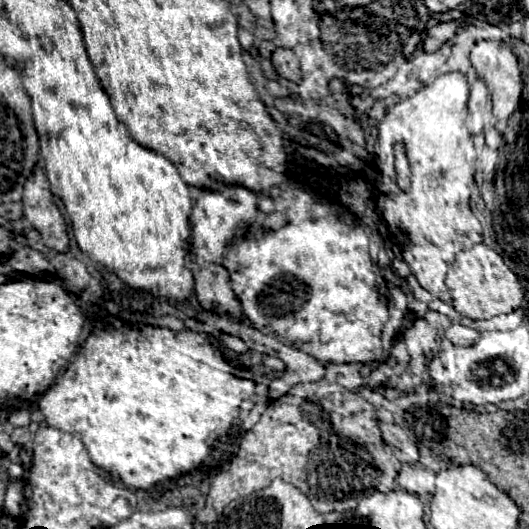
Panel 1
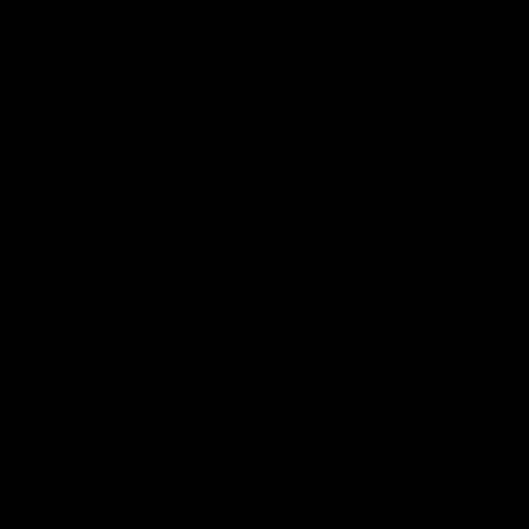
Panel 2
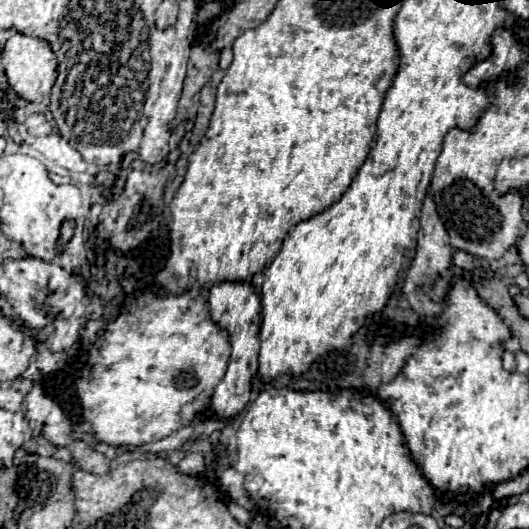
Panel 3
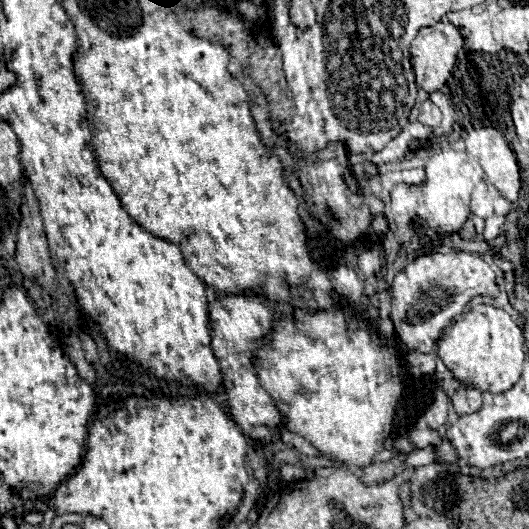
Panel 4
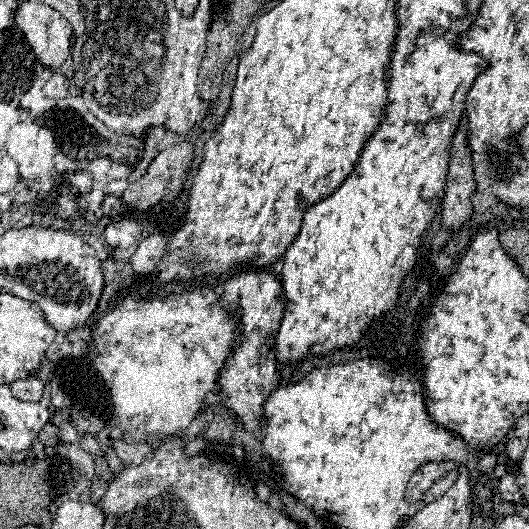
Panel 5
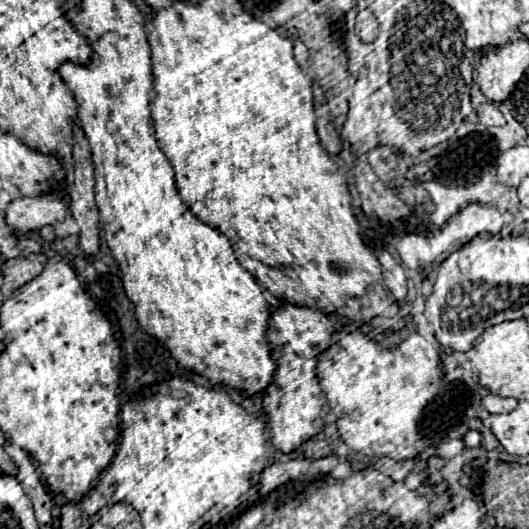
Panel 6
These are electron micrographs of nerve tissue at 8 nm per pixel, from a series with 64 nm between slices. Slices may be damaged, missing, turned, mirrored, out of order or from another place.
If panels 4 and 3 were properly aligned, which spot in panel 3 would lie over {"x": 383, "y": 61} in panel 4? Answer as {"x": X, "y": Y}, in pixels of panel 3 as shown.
{"x": 87, "y": 73}

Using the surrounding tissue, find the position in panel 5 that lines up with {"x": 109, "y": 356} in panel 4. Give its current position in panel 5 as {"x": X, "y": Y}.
{"x": 391, "y": 315}

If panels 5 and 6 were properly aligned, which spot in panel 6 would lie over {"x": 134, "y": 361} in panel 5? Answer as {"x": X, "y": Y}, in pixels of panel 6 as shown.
{"x": 401, "y": 385}

